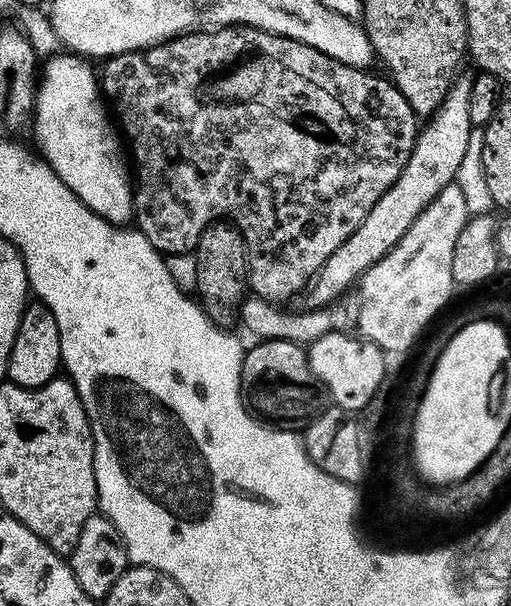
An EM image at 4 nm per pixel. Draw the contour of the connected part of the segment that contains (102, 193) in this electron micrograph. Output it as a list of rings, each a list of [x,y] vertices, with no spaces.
[[[63,54],[54,56],[45,67],[43,64],[38,75],[36,109],[30,128],[30,135],[36,138],[35,150],[52,172],[90,210],[98,213],[98,217],[117,225],[127,224],[133,218],[134,183],[130,178],[122,139],[110,118],[109,108],[100,107],[102,95],[98,90],[97,72],[92,72],[81,56]]]

